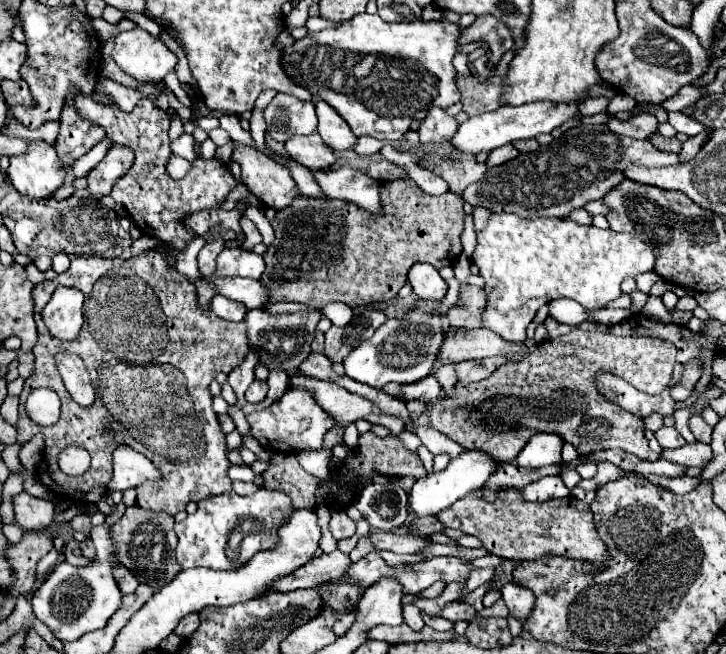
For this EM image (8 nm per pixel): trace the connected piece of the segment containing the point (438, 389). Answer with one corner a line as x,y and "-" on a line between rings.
428,374
428,378
422,378
420,382
402,386
402,394
404,394
404,402
408,402
408,400
436,402
442,396
442,386
434,374

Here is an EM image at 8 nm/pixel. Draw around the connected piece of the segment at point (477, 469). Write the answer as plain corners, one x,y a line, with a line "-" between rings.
466,450
460,456
452,458
450,464
446,466
446,470
442,472
432,472
424,478
420,478
410,492
410,506
414,510
414,514
418,518
424,516
434,516
436,512
444,510
446,506
452,506
458,498
462,498
464,494
484,486
484,482
496,472
498,468
498,460
494,460
490,454
486,454
484,450

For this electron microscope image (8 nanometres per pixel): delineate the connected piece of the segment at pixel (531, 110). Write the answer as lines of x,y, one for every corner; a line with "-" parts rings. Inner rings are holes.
542,100
542,102
522,104
522,106
500,106
494,112
486,112
486,114
468,118
464,124
458,126
458,132
454,134
452,142
462,152
478,154
478,152
490,152
494,148
500,148
500,146
520,140
520,138
534,138
538,134
550,134
554,128
562,126
566,120
570,120
578,114
578,104
580,104
580,100
562,102
562,104

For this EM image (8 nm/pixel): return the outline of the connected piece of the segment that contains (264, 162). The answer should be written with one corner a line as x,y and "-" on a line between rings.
234,142
232,160
238,162
242,168
242,182
266,206
280,210
296,198
298,186
292,180
288,168
274,162
264,152

